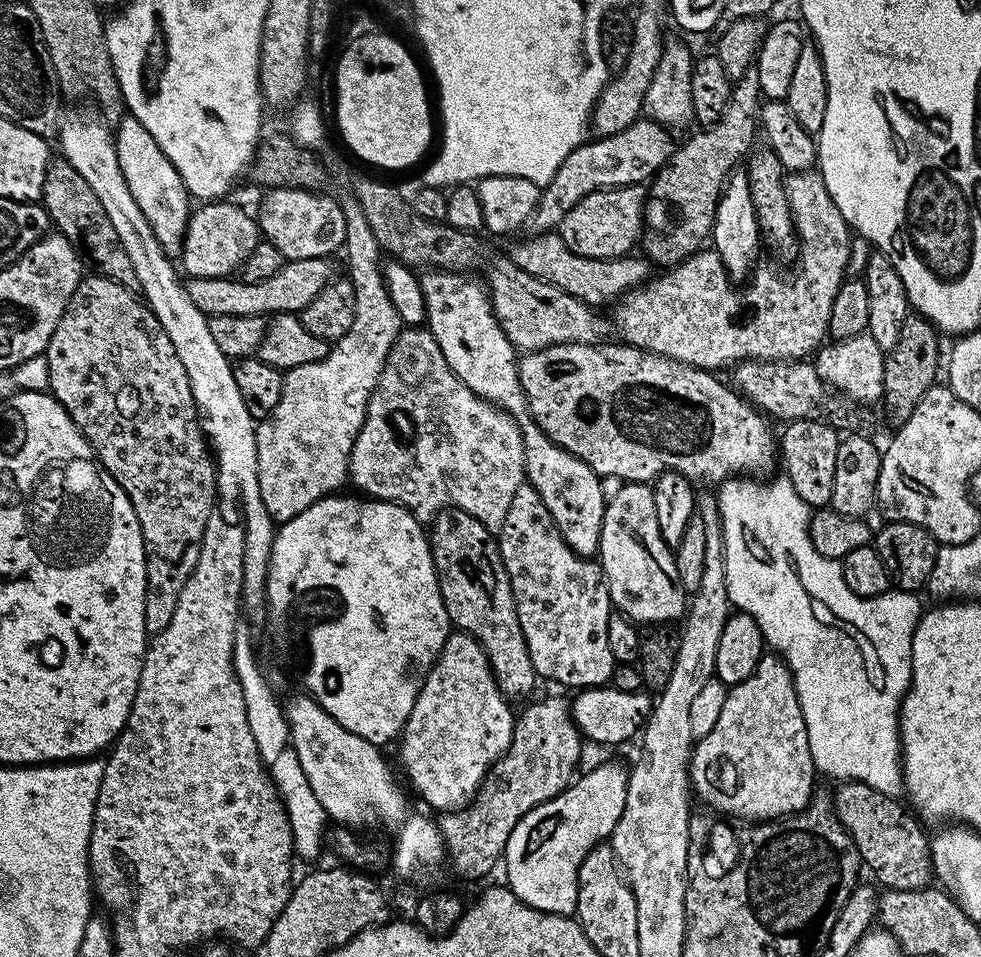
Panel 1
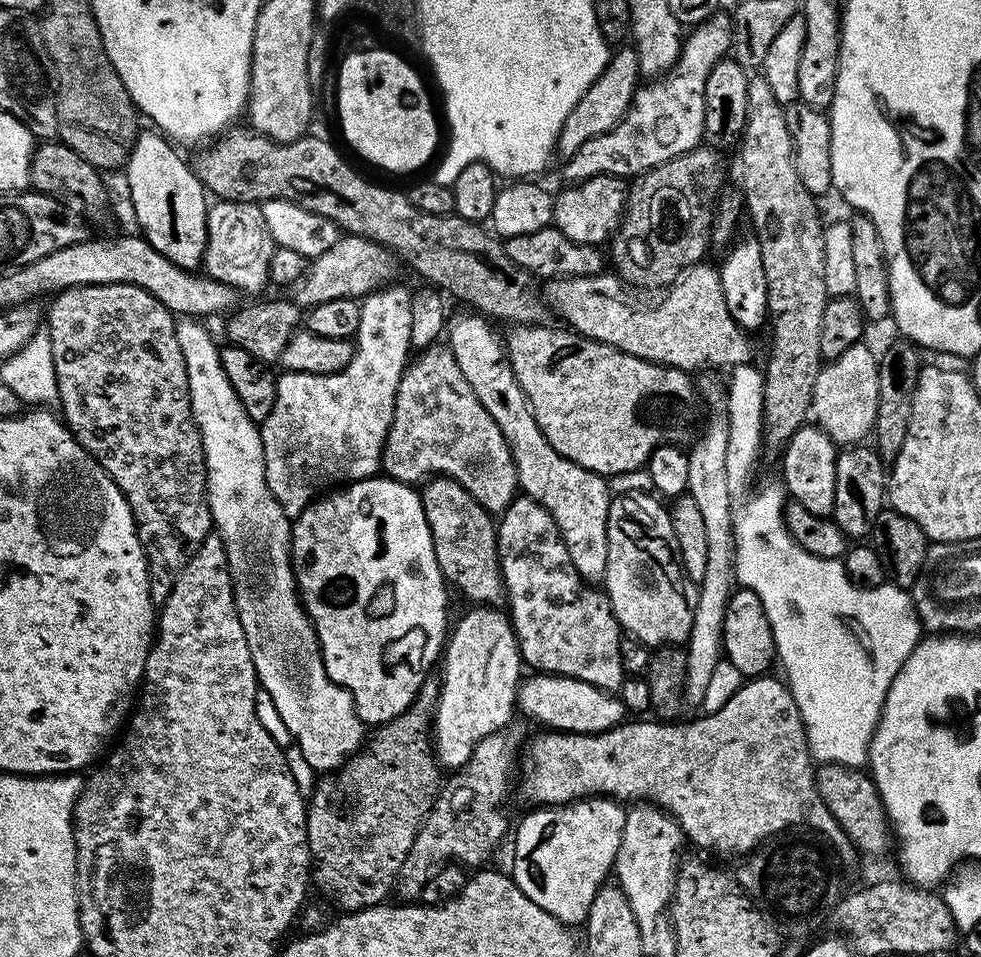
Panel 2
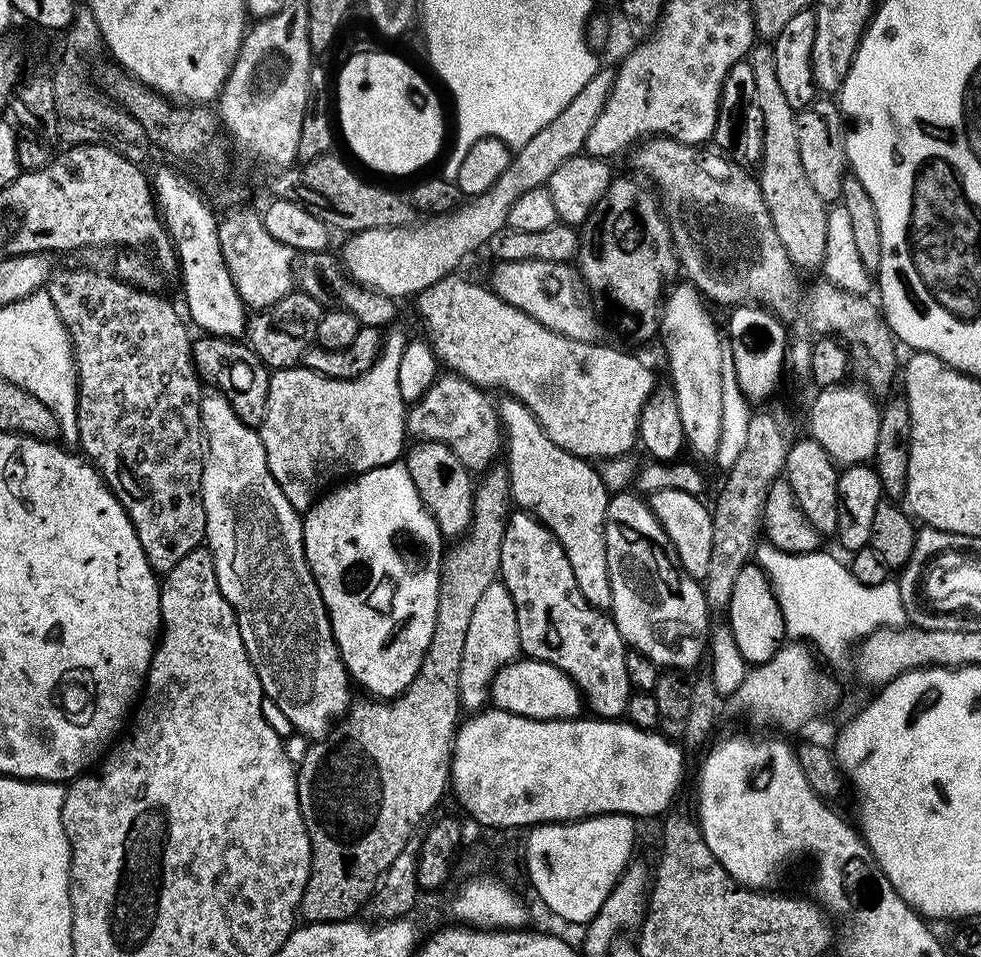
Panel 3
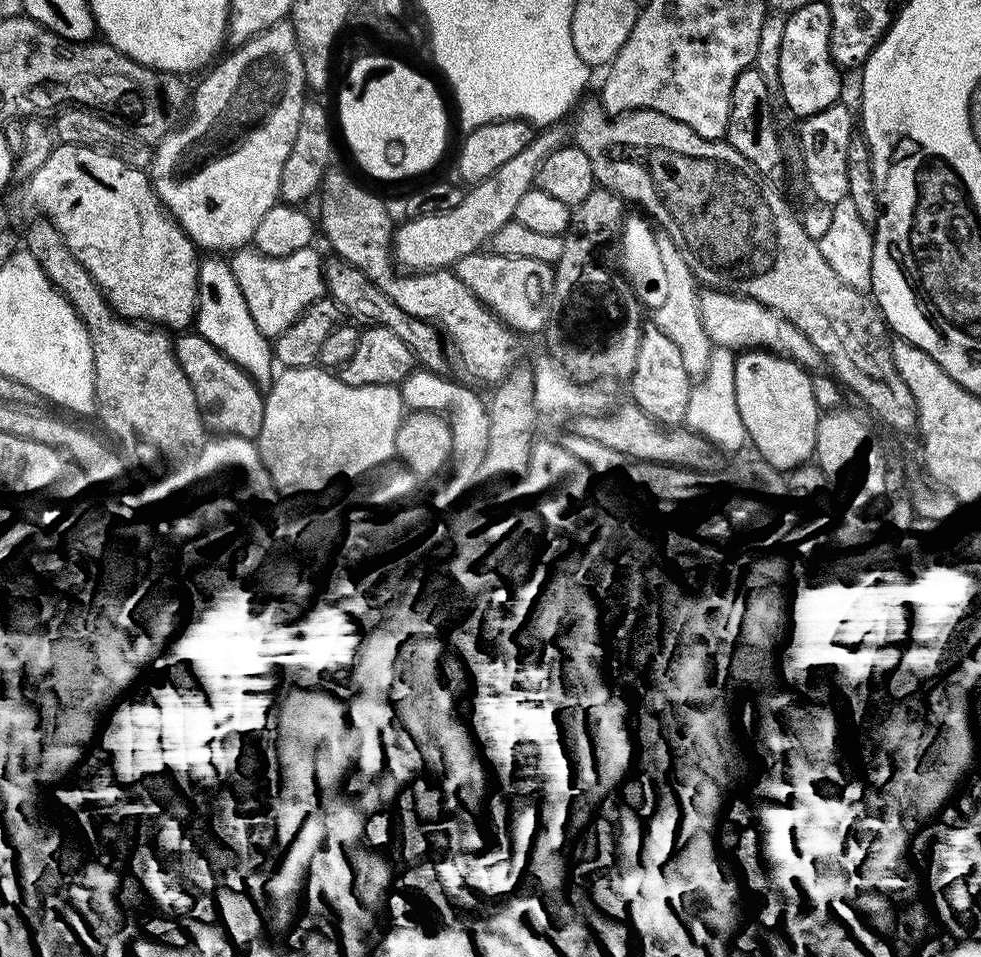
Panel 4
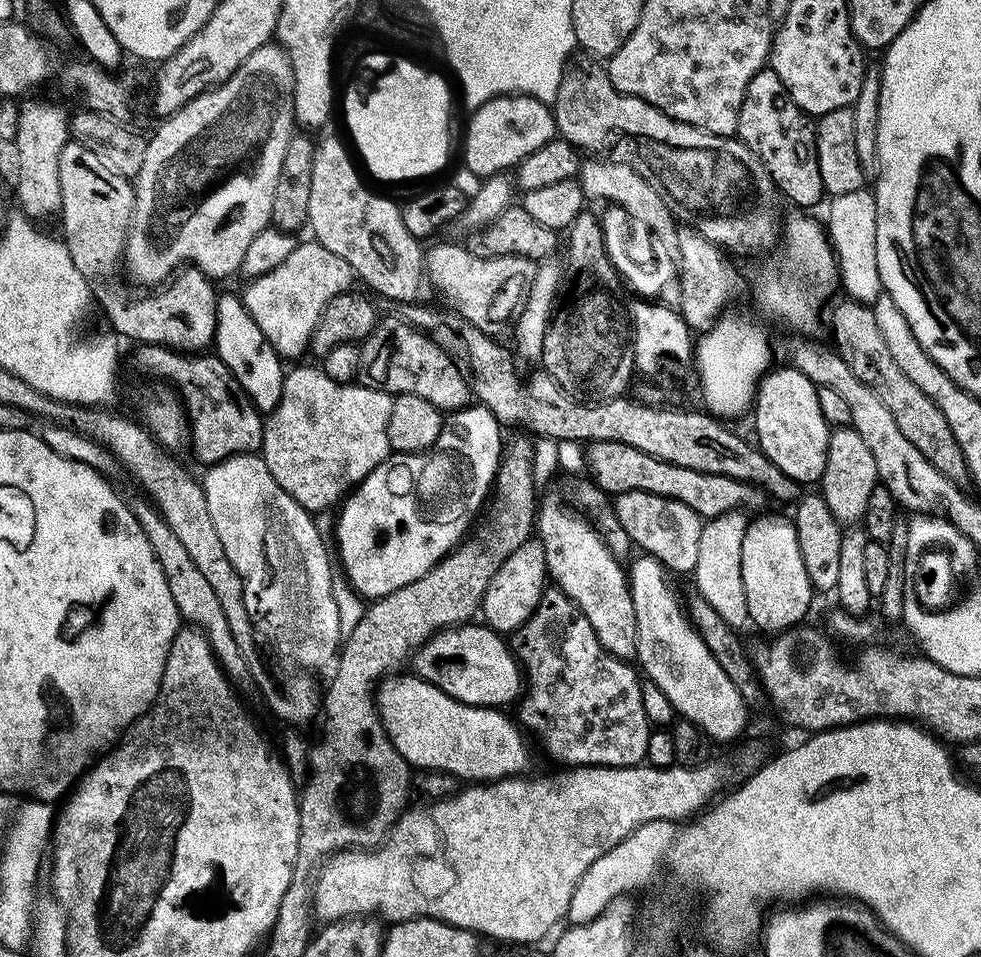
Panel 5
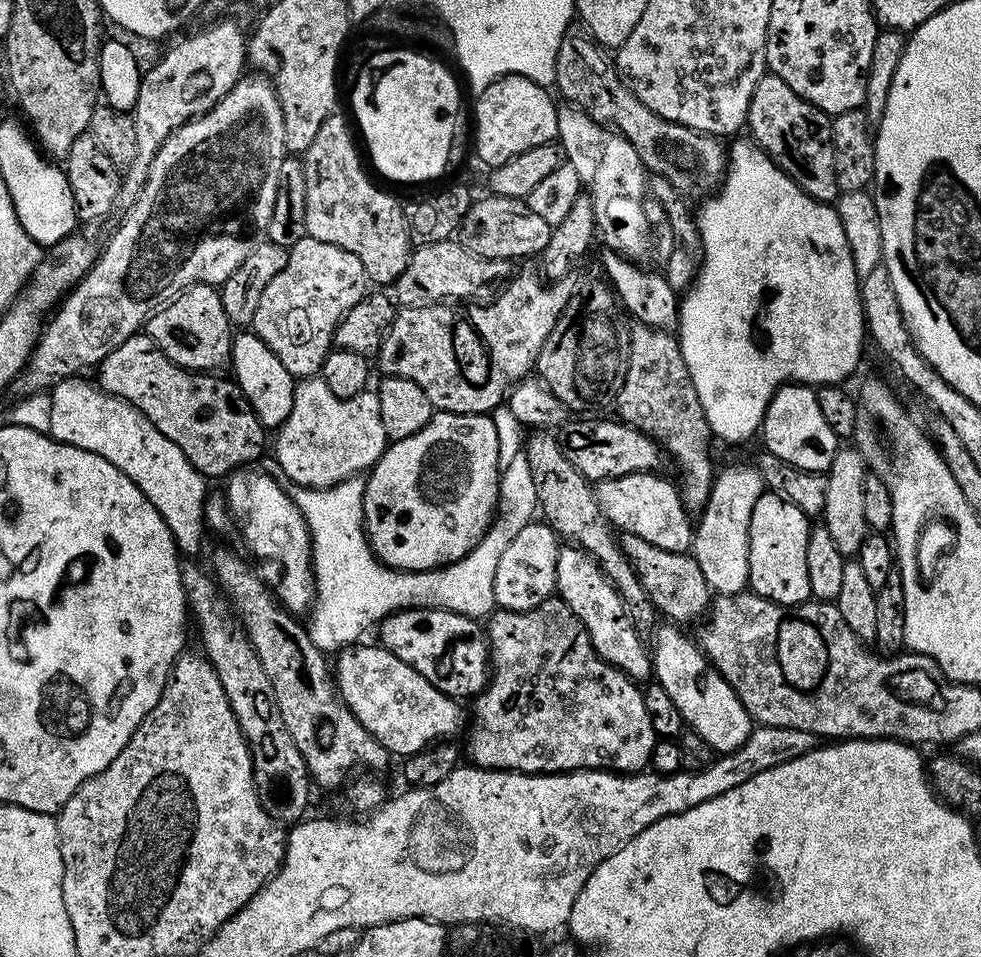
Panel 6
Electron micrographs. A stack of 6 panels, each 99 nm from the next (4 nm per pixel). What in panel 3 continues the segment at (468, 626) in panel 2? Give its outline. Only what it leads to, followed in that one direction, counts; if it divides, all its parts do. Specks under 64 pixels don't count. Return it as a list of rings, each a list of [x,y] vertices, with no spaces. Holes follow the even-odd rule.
[[[503,582],[487,586],[482,598],[471,615],[470,628],[466,633],[466,644],[462,655],[460,703],[465,709],[480,710],[489,703],[492,679],[500,668],[512,663],[521,655],[518,638],[518,618],[514,610],[514,598]]]

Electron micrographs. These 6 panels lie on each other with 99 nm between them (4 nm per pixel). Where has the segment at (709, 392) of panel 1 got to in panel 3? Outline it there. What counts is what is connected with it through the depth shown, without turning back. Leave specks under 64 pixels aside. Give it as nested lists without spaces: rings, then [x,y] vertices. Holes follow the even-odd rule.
[[[453,274],[442,277],[434,286],[430,286],[426,290],[422,290],[420,295],[415,297],[414,304],[420,311],[422,319],[428,323],[428,336],[430,347],[436,353],[436,359],[441,365],[444,364],[445,369],[451,370],[455,375],[460,376],[464,380],[469,380],[476,387],[485,390],[493,390],[492,388],[505,388],[509,397],[521,400],[534,414],[534,418],[544,428],[544,433],[550,438],[550,442],[554,442],[558,446],[562,446],[562,450],[566,450],[570,454],[580,456],[589,462],[603,462],[611,457],[627,457],[632,451],[631,448],[638,444],[638,435],[640,415],[643,412],[644,404],[648,402],[657,391],[656,376],[639,360],[636,356],[631,356],[628,352],[623,352],[620,348],[607,348],[604,342],[595,344],[587,344],[586,342],[578,342],[574,338],[566,338],[562,334],[558,334],[554,330],[550,330],[546,326],[542,326],[542,322],[538,322],[534,318],[530,318],[530,314],[522,314],[522,310],[518,310],[514,306],[510,306],[510,302],[506,302],[502,298],[498,298],[498,294],[492,291],[491,287],[475,284],[472,280],[463,280],[460,274]]]

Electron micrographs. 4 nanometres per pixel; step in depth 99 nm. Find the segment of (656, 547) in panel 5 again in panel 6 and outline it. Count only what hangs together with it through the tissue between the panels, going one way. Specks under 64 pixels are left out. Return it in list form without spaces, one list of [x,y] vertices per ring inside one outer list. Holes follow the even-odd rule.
[[[635,472],[601,480],[595,489],[596,500],[607,516],[608,523],[621,533],[629,532],[646,539],[653,546],[672,552],[687,553],[691,549],[694,524],[675,483],[672,485],[670,481],[663,480],[656,472]]]

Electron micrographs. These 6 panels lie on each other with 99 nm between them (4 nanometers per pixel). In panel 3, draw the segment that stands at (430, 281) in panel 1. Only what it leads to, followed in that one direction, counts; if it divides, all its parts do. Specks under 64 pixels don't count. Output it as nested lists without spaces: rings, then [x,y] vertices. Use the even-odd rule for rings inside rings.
[[[504,398],[504,401],[499,401],[498,415],[502,436],[506,441],[506,456],[508,452],[506,469],[511,488],[511,499],[523,511],[531,512],[533,516],[537,516],[556,535],[562,550],[566,550],[566,558],[574,570],[576,580],[583,581],[587,572],[593,572],[594,575],[603,577],[608,570],[604,523],[606,522],[606,506],[610,499],[610,493],[607,486],[603,484],[603,478],[599,471],[589,461],[570,454],[566,450],[562,450],[562,446],[550,442],[542,425],[536,421],[532,411],[521,400]]]

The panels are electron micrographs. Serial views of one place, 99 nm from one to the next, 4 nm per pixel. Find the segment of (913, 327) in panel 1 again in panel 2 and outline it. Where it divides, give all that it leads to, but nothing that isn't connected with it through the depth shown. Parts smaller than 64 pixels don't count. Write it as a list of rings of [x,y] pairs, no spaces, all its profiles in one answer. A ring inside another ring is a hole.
[[[898,340],[879,357],[879,402],[878,414],[875,416],[873,435],[876,436],[874,447],[885,464],[891,464],[901,452],[902,445],[909,432],[910,414],[913,413],[914,394],[920,377],[922,361],[919,349],[908,340]]]

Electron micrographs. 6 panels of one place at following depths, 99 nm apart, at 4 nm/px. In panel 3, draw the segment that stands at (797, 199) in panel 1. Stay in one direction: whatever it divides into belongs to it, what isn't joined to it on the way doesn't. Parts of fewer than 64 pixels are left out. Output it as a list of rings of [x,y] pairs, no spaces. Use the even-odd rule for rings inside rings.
[[[501,260],[495,267],[490,287],[498,294],[498,298],[510,302],[510,306],[522,310],[522,314],[530,314],[530,318],[542,322],[542,326],[566,338],[574,338],[587,344],[595,344],[601,339],[600,320],[592,309],[593,297],[579,271],[571,263]]]

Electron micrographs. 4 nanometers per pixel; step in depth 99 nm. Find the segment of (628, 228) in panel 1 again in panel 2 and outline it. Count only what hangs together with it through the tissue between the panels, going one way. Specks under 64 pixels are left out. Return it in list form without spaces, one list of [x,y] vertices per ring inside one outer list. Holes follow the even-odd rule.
[[[595,176],[589,180],[569,183],[554,196],[554,214],[552,224],[570,242],[594,244],[597,246],[611,241],[620,227],[620,217],[624,214],[626,203],[626,184],[619,176]]]

